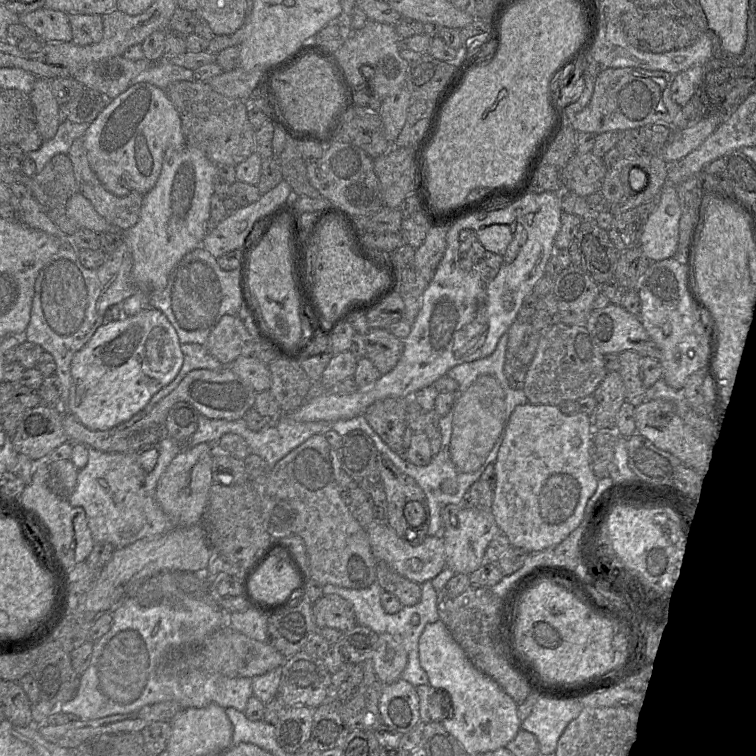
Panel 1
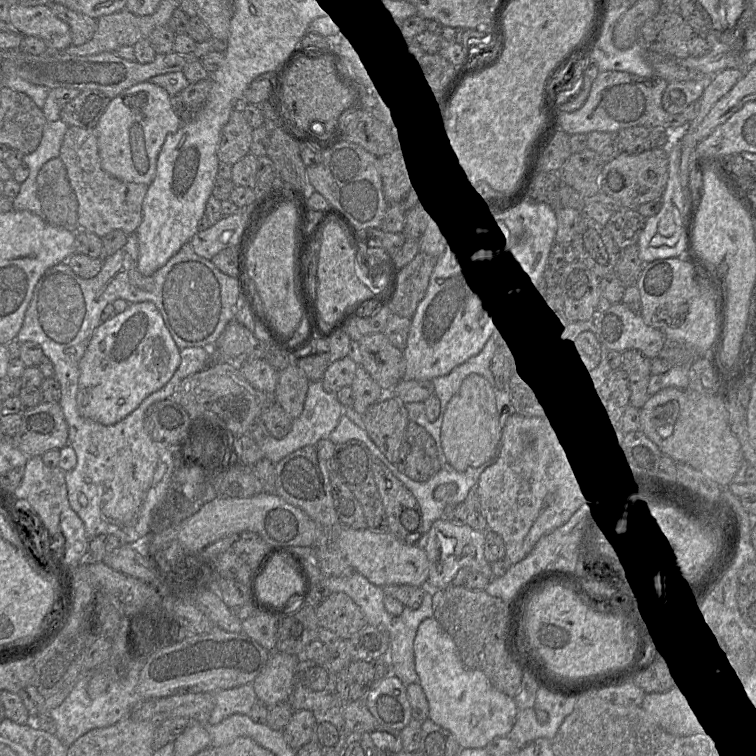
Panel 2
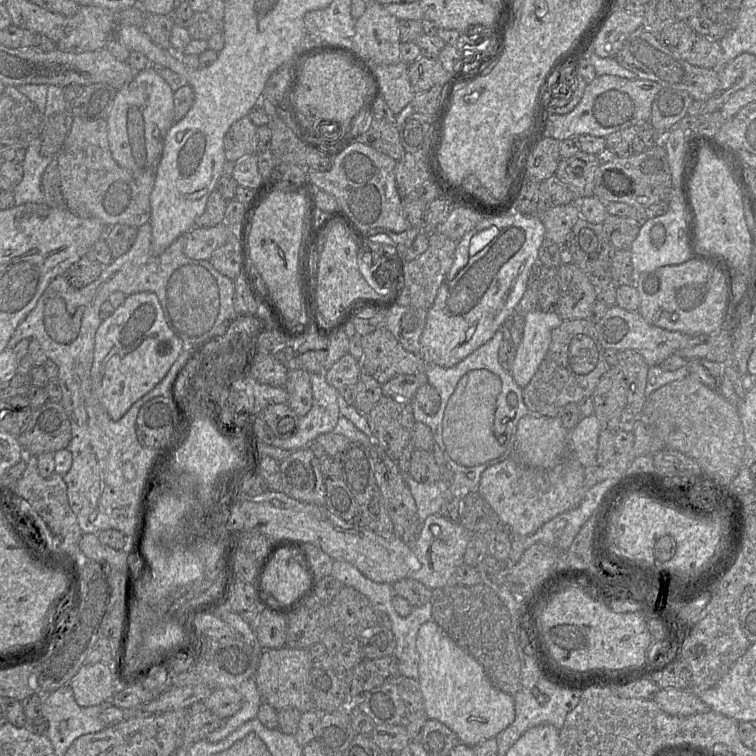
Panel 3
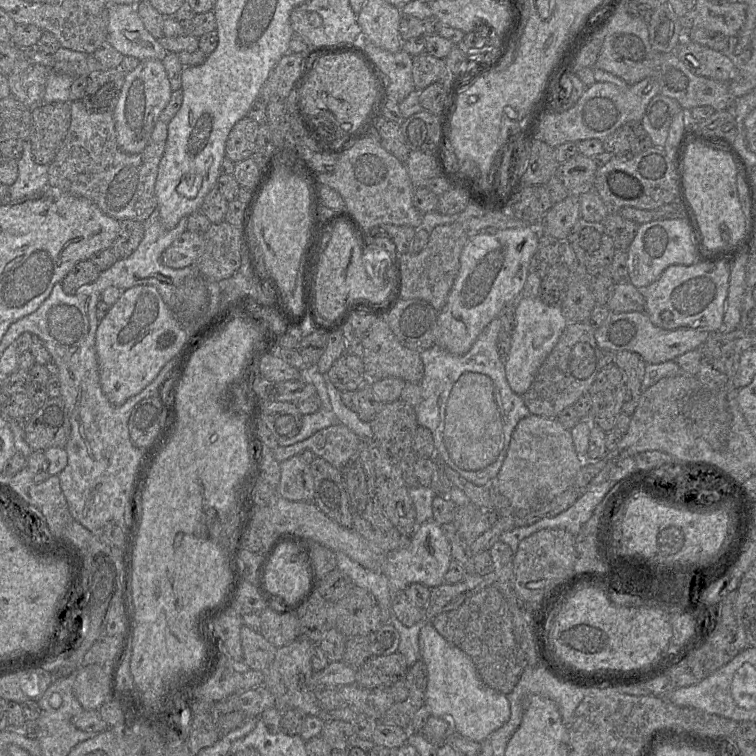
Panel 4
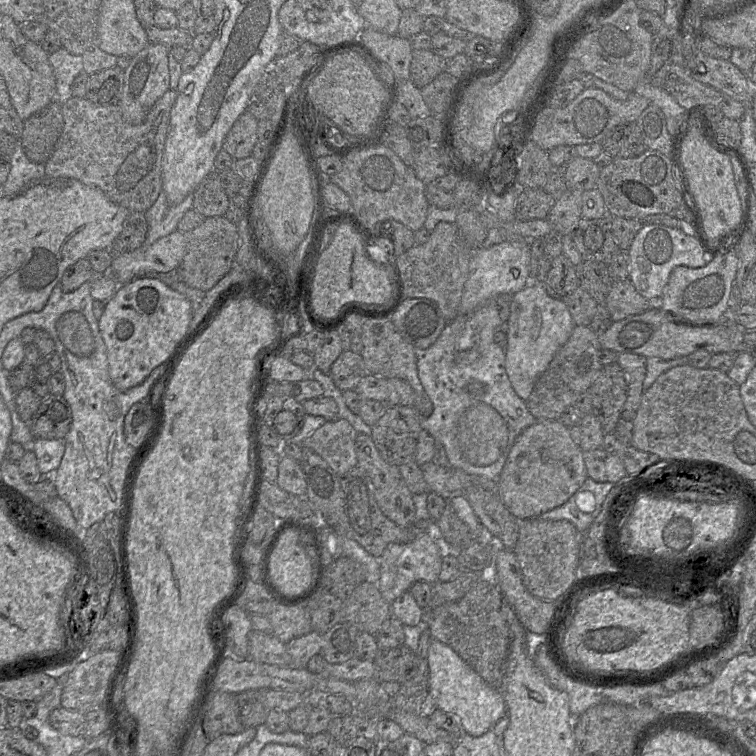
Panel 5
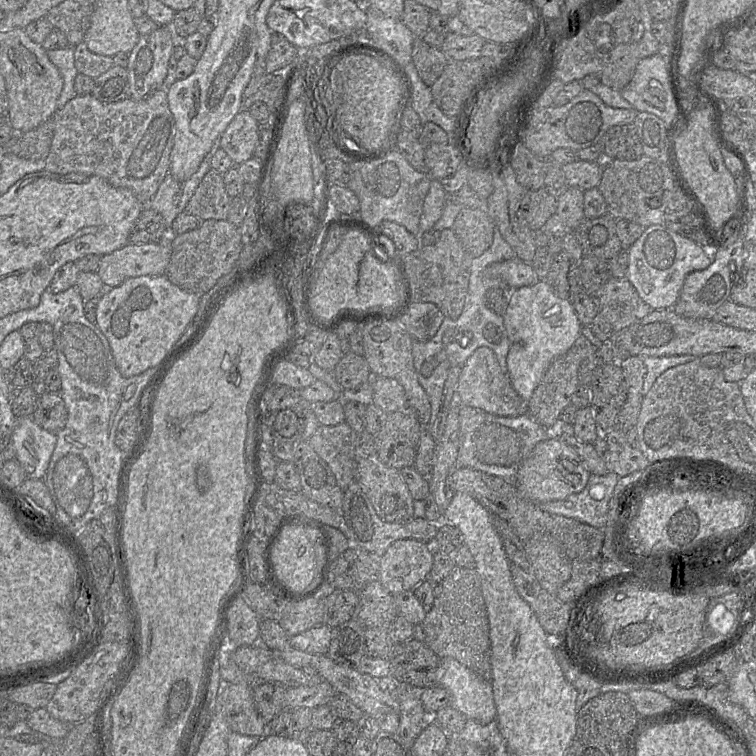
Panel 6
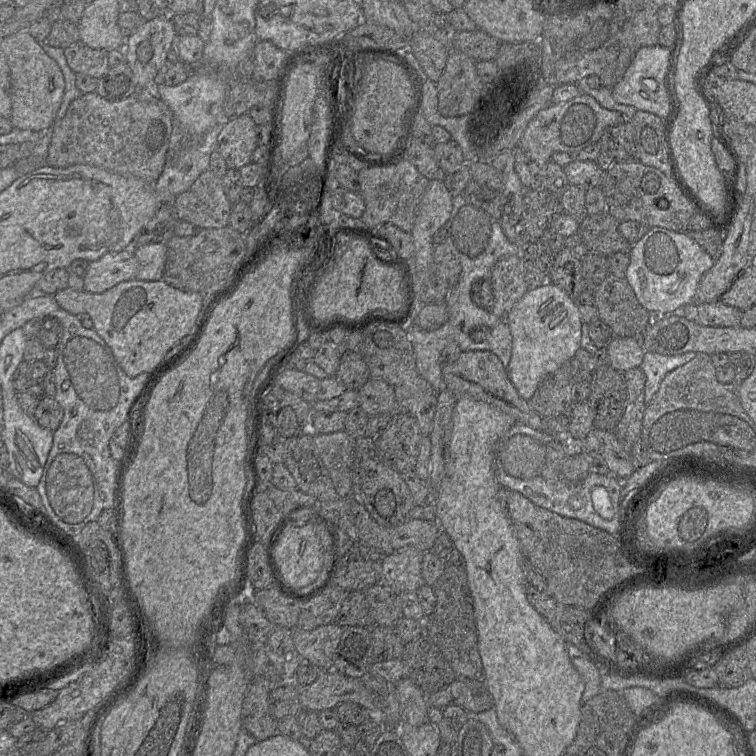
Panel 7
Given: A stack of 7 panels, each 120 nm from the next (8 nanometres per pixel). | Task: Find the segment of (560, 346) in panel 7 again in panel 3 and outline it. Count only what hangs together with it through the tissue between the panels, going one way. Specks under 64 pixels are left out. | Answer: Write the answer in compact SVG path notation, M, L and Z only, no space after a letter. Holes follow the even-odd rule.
M535 309L524 316L522 338L516 347L515 359L509 371L521 388L529 383L537 371L549 348L552 331L562 321L556 311Z

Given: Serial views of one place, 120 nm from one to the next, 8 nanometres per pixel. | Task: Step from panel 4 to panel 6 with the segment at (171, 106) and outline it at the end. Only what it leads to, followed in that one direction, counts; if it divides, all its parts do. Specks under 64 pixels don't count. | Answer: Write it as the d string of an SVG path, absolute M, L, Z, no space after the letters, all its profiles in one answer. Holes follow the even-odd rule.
M158 89L142 100L131 98L102 103L93 95L77 95L53 115L54 135L45 169L49 172L80 173L104 178L114 187L130 190L148 205L170 170L170 155L175 136L175 120L168 105L166 89Z

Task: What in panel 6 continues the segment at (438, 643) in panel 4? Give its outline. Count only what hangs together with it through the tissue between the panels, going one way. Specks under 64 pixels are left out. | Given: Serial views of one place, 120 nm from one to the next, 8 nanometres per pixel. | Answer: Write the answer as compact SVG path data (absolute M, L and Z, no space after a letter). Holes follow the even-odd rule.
M452 658L440 659L440 678L438 685L444 687L451 696L451 706L480 724L488 724L496 719L496 706L490 680L479 676L457 660Z

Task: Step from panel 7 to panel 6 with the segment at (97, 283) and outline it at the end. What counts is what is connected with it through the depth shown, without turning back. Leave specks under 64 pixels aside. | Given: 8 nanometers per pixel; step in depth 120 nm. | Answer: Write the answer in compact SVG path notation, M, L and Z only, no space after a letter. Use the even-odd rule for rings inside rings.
M170 231L168 235L164 238L161 238L158 242L144 243L144 244L131 244L127 243L122 248L115 250L114 252L101 256L100 265L97 270L99 277L105 286L108 287L116 287L121 285L124 280L132 277L139 276L157 276L164 274L172 253L172 236L170 235Z

